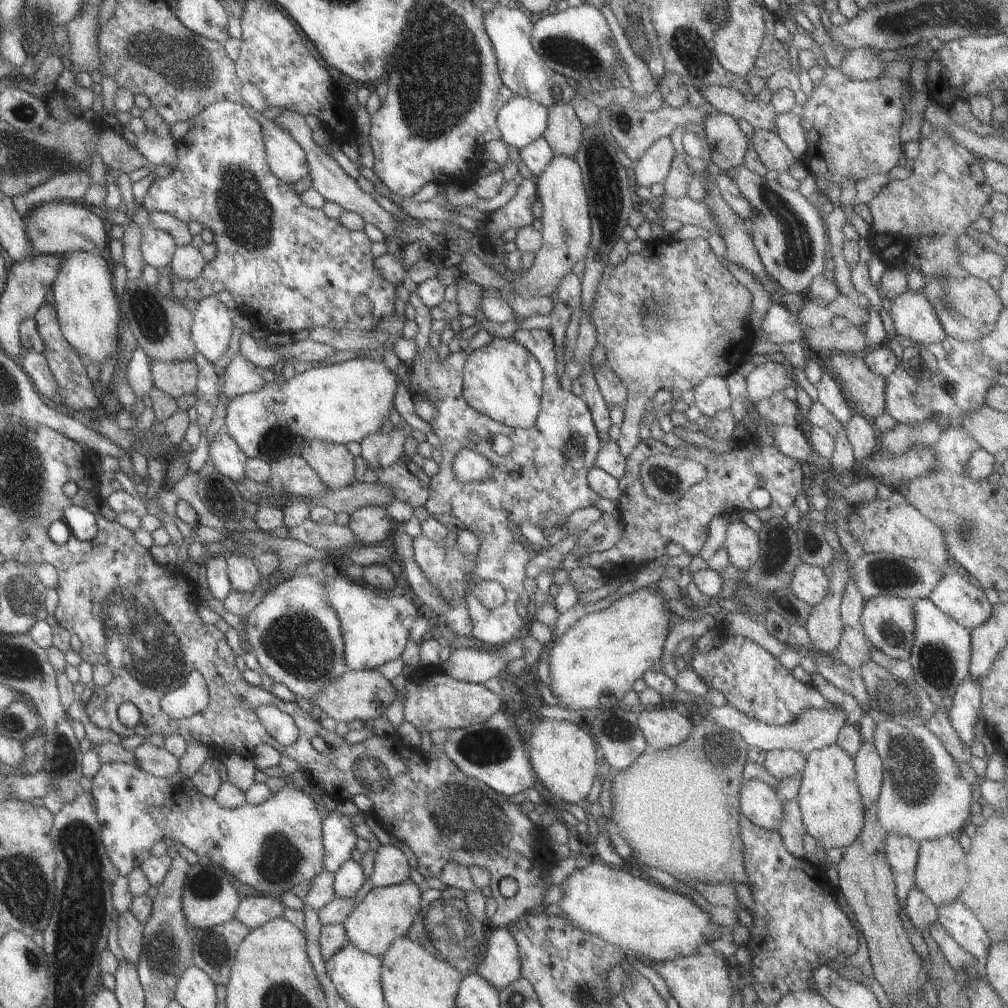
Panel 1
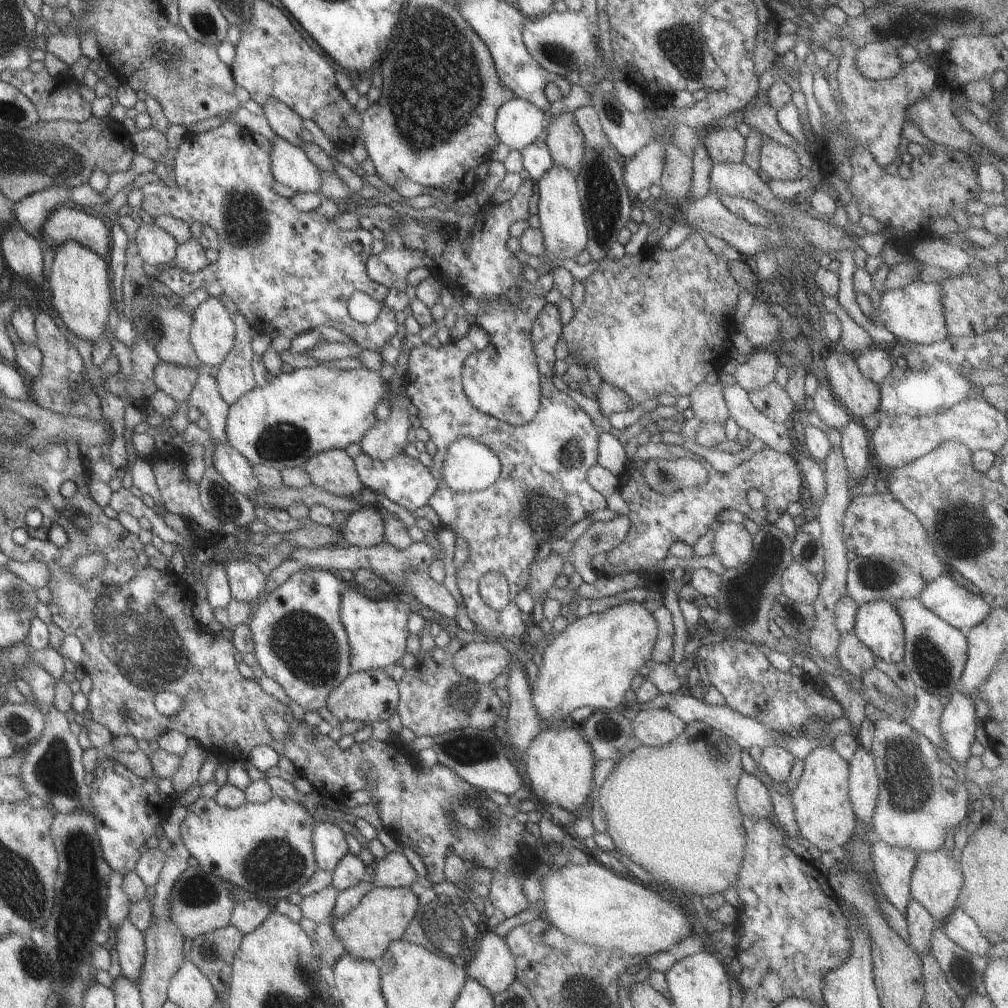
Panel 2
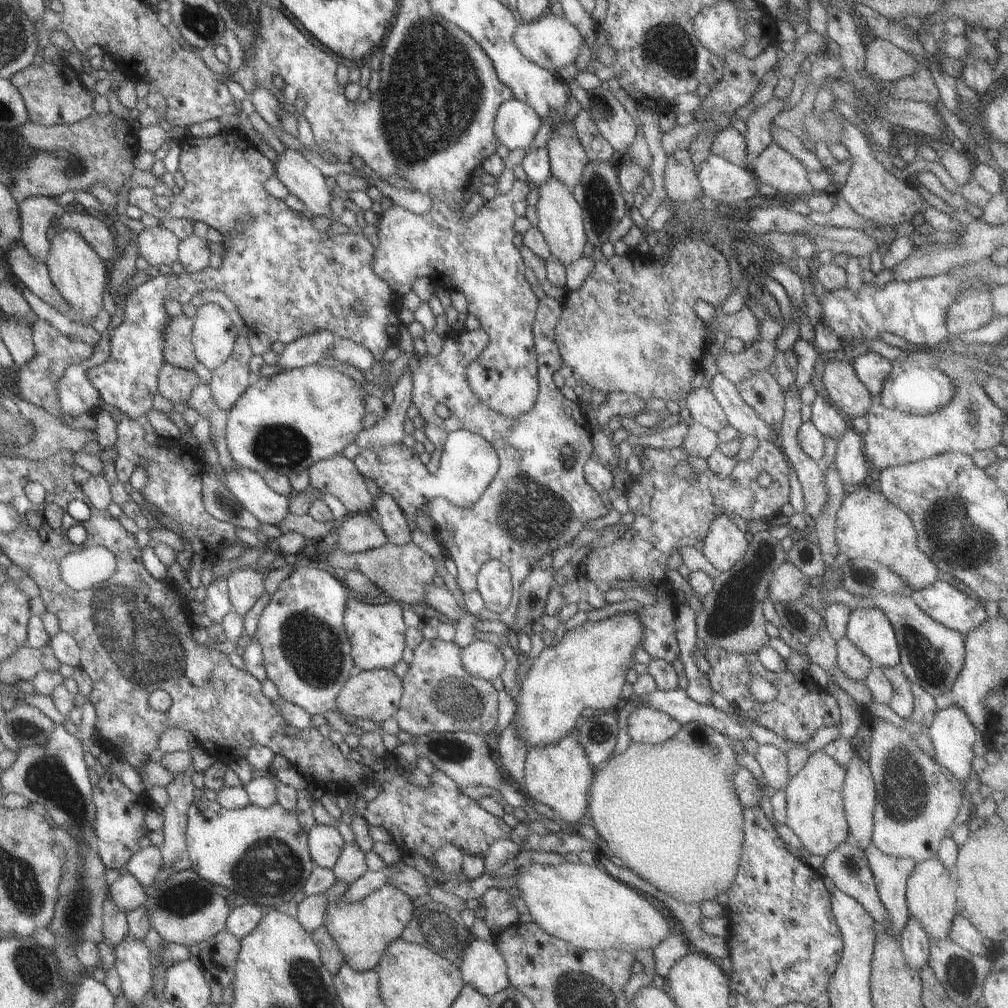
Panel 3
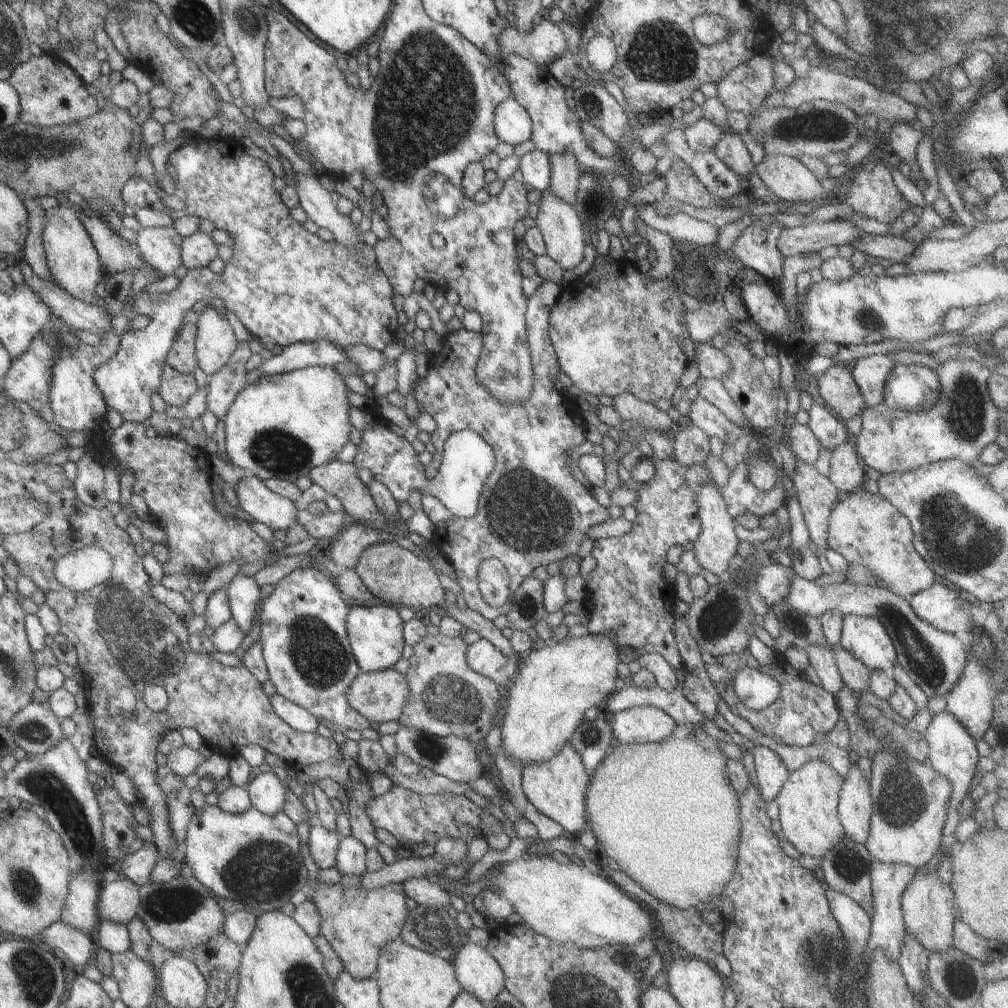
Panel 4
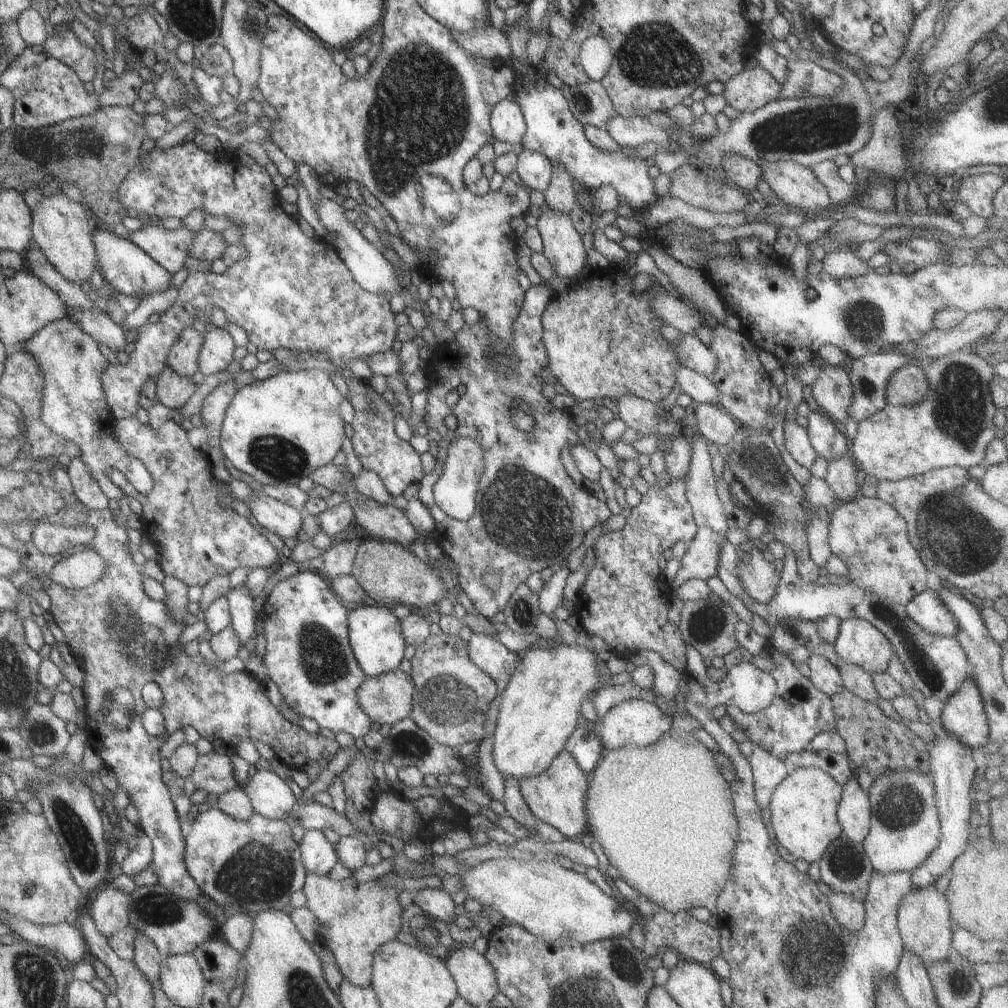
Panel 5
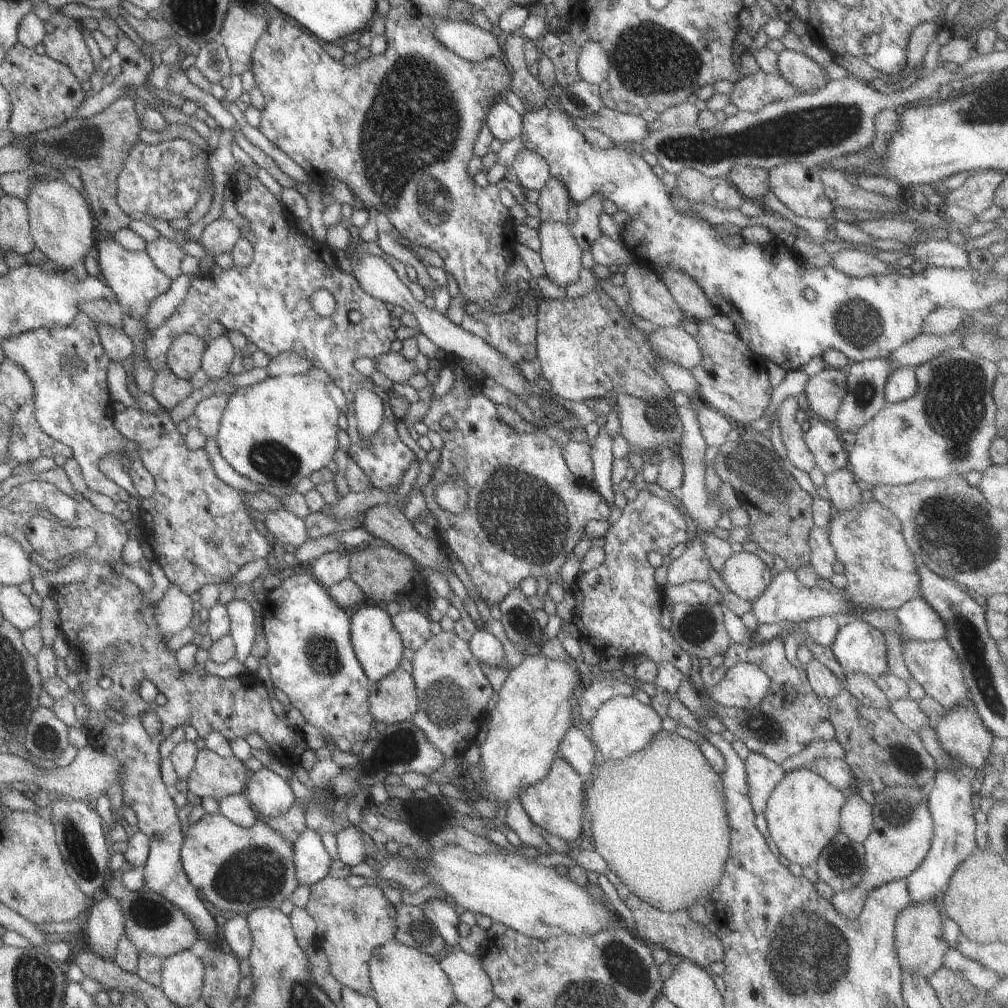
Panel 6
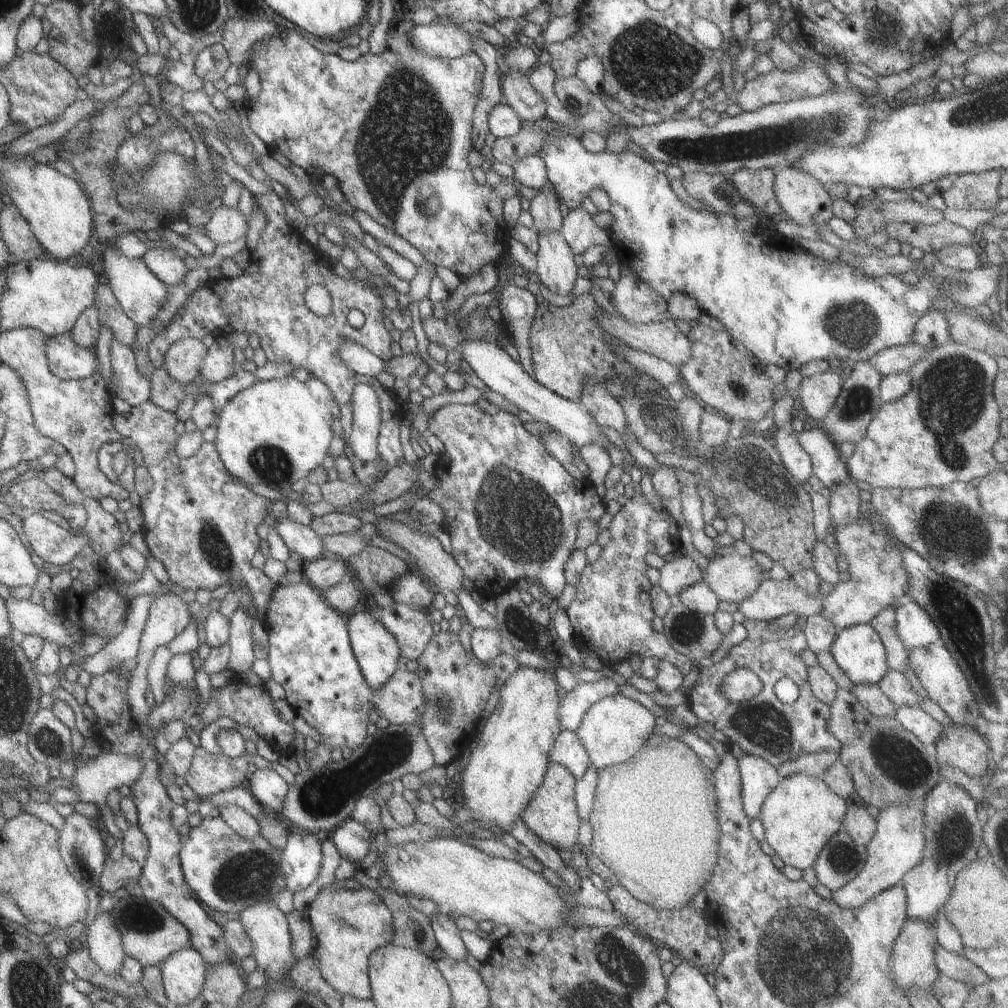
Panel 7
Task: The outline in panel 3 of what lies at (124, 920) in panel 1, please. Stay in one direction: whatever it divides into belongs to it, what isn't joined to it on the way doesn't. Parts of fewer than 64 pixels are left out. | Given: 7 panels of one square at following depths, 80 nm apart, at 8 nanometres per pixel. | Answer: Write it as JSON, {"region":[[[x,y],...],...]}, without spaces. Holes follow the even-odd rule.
{"region":[[[125,935],[114,946],[114,964],[120,978],[120,992],[132,1006],[137,1006],[152,984],[153,967],[142,940]]]}

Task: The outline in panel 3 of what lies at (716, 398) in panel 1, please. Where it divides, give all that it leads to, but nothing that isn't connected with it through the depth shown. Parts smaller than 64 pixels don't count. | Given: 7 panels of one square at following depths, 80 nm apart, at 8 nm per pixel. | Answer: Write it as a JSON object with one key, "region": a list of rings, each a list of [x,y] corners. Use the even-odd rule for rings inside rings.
{"region":[[[707,387],[693,389],[685,397],[685,402],[692,422],[702,424],[716,433],[727,425],[722,408]]]}

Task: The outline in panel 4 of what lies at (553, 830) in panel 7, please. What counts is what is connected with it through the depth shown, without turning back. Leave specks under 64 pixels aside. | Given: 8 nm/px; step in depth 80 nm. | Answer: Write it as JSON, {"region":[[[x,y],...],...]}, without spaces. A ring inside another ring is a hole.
{"region":[[[567,741],[551,758],[522,766],[521,788],[524,797],[537,812],[561,826],[563,833],[574,837],[587,825],[585,793],[590,775],[585,770],[579,755]]]}

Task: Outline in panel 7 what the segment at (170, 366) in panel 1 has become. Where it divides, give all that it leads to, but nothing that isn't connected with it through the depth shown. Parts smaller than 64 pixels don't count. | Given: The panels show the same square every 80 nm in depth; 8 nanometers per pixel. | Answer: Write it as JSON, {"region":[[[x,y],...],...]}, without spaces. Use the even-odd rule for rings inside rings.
{"region":[[[161,366],[156,368],[148,378],[149,383],[149,402],[160,409],[171,411],[177,408],[185,396],[184,385],[173,380]]]}

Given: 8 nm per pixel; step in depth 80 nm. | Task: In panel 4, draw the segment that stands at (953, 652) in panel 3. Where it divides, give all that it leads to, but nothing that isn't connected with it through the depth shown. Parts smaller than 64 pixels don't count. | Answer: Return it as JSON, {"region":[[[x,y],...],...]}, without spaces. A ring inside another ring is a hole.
{"region":[[[793,575],[790,580],[790,588],[783,601],[787,607],[796,610],[801,614],[812,617],[818,617],[823,611],[841,611],[845,615],[872,616],[878,618],[886,628],[890,636],[892,645],[896,652],[895,664],[903,667],[907,676],[929,697],[943,696],[957,682],[962,668],[964,667],[967,651],[965,646],[955,637],[954,634],[946,633],[928,625],[923,619],[920,619],[910,607],[907,598],[894,595],[891,591],[883,587],[871,585],[857,585],[843,581],[842,583],[833,583],[825,586],[818,586],[813,581],[808,581]]]}

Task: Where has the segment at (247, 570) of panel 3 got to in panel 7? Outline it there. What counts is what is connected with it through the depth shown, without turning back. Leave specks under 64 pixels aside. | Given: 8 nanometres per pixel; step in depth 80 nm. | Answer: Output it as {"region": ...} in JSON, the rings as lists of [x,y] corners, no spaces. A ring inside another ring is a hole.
{"region":[[[241,607],[234,610],[228,618],[227,646],[230,650],[227,667],[234,671],[233,675],[249,670],[254,660],[251,651],[251,624],[253,619]]]}

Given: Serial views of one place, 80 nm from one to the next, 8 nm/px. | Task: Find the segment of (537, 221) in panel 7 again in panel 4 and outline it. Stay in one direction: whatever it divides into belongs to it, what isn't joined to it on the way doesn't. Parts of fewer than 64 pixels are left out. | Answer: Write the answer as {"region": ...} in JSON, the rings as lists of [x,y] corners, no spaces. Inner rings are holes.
{"region":[[[561,151],[548,155],[550,164],[550,181],[548,189],[565,202],[574,204],[576,186],[582,170],[574,154]]]}

